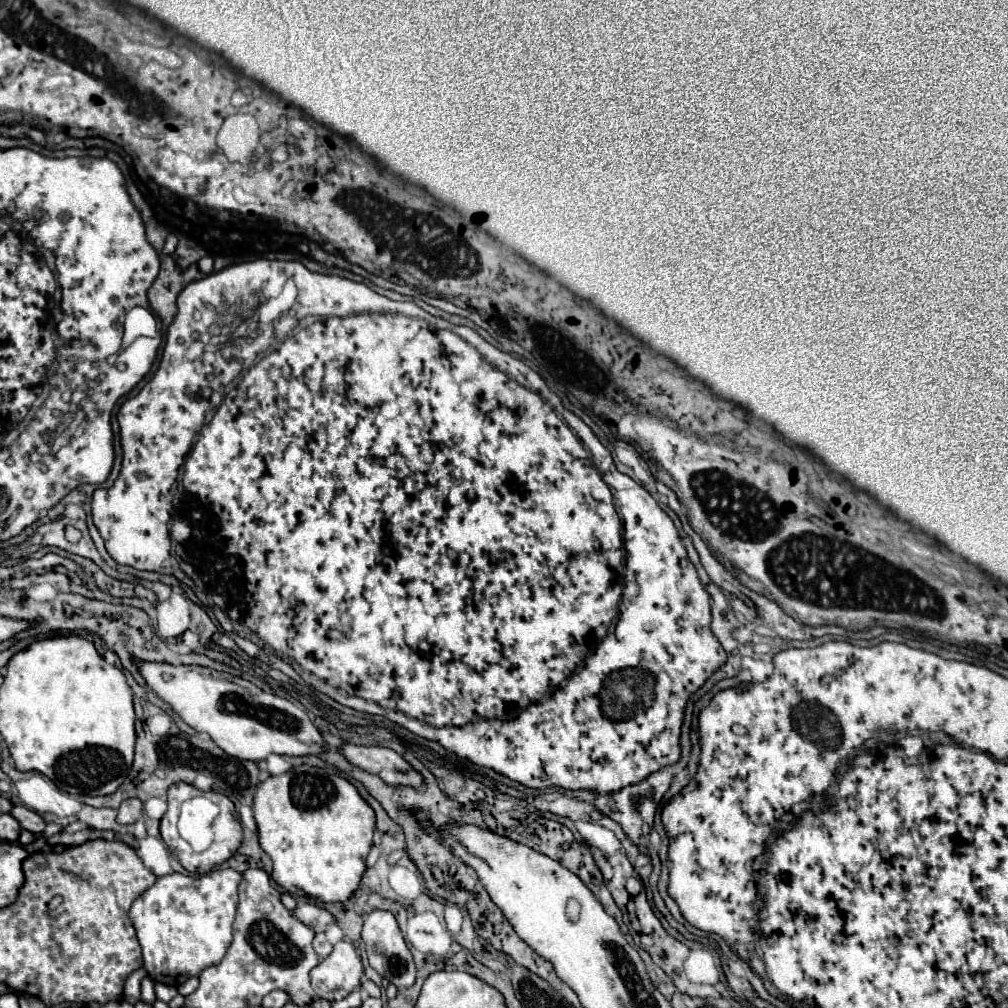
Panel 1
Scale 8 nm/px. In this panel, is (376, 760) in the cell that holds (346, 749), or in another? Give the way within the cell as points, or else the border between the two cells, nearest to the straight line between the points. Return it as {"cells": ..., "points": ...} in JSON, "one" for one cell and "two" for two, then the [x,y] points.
{"cells":"one","points":[[361,759]]}

